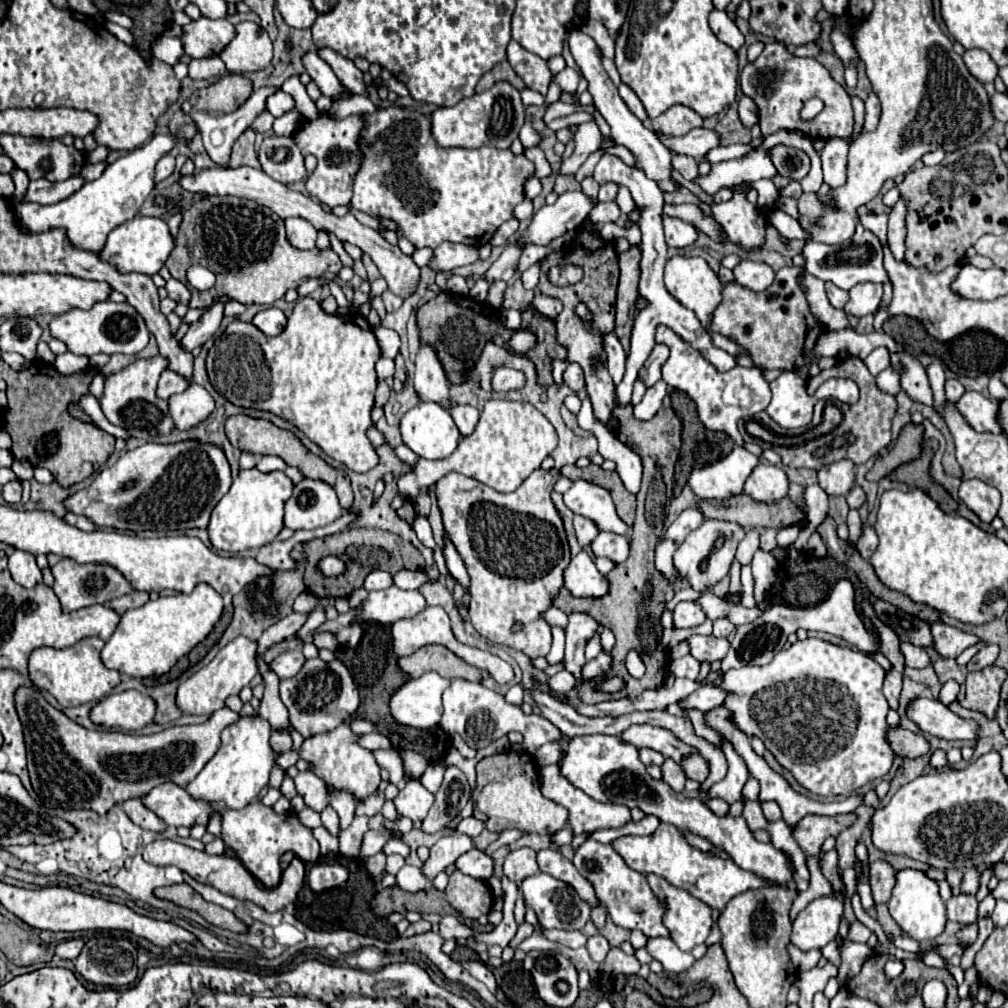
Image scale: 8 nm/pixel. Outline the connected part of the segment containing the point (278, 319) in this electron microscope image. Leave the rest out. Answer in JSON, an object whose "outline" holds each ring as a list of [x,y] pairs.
{"outline":[[[275,306],[257,312],[255,318],[253,318],[253,324],[255,324],[265,336],[277,336],[277,334],[283,330],[285,322],[287,322],[285,314],[283,314],[279,308],[275,308]]]}

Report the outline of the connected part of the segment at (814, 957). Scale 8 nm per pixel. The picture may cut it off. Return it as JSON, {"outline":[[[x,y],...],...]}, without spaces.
{"outline":[[[789,944],[789,954],[791,954],[791,962],[795,964],[795,968],[797,968],[799,972],[815,968],[817,962],[821,960],[821,950],[801,952],[801,950],[795,950],[795,946],[791,946],[791,944]]]}

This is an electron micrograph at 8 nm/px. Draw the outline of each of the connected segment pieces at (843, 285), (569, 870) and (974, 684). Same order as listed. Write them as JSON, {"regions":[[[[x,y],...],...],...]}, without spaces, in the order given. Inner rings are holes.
{"regions":[[[[857,228],[855,236],[843,244],[823,244],[823,242],[815,242],[815,240],[807,240],[803,250],[801,250],[803,258],[805,258],[805,272],[823,280],[823,282],[833,282],[835,286],[839,286],[841,290],[849,290],[859,282],[887,282],[887,272],[883,268],[883,250],[881,250],[881,242],[879,238],[865,230],[865,228]]],[[[551,848],[549,850],[539,850],[537,852],[537,864],[539,864],[541,872],[551,874],[553,878],[571,884],[575,888],[575,892],[589,904],[589,908],[595,908],[595,906],[601,904],[593,886],[591,886],[591,882],[587,882],[587,878],[583,878],[575,870],[575,866],[567,858],[563,858],[557,850],[551,850]]],[[[989,666],[979,672],[967,674],[967,696],[961,702],[965,708],[983,712],[989,720],[995,718],[997,704],[999,704],[999,692],[1007,678],[1007,668]]]]}

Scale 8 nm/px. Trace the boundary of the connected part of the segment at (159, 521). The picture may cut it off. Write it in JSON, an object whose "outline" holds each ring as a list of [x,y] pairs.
{"outline":[[[179,442],[179,444],[143,444],[131,452],[125,452],[115,466],[101,470],[91,486],[67,496],[63,506],[67,512],[85,516],[99,528],[115,530],[187,530],[187,528],[207,528],[211,510],[227,494],[231,486],[229,462],[217,446],[199,442]]]}

